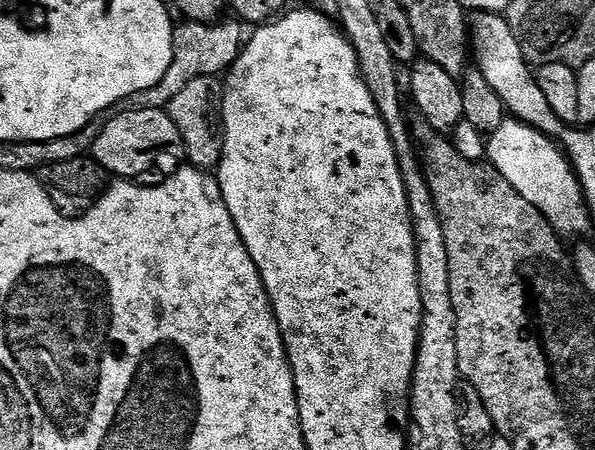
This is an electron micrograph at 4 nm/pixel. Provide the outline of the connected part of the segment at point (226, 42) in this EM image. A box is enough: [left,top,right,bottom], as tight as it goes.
[123,19,243,109]

